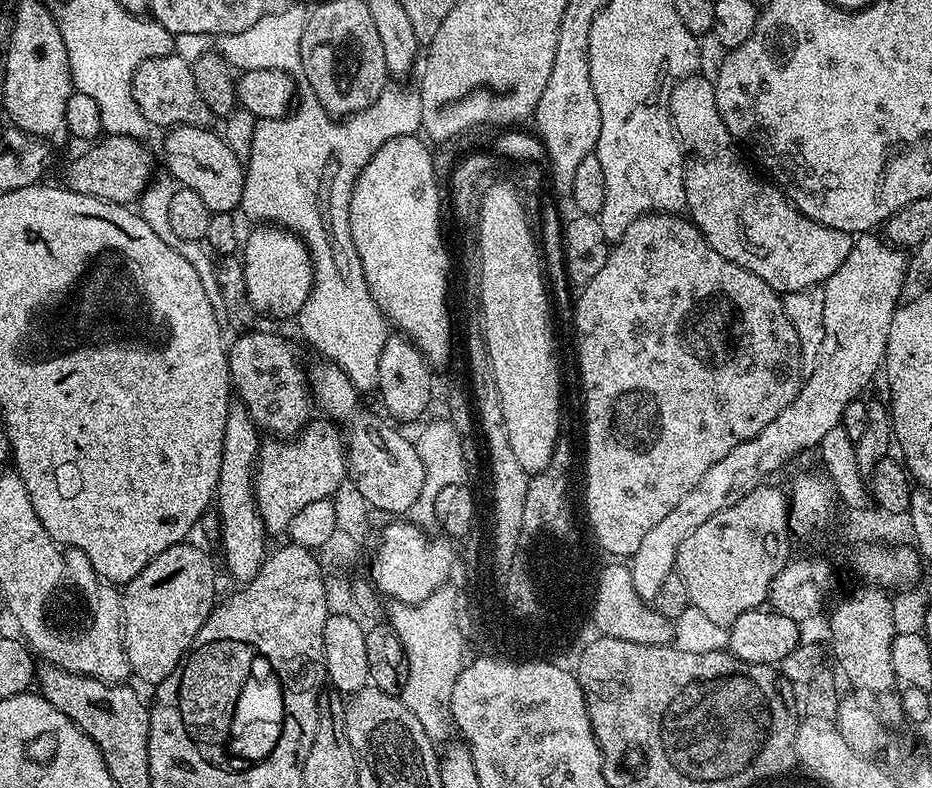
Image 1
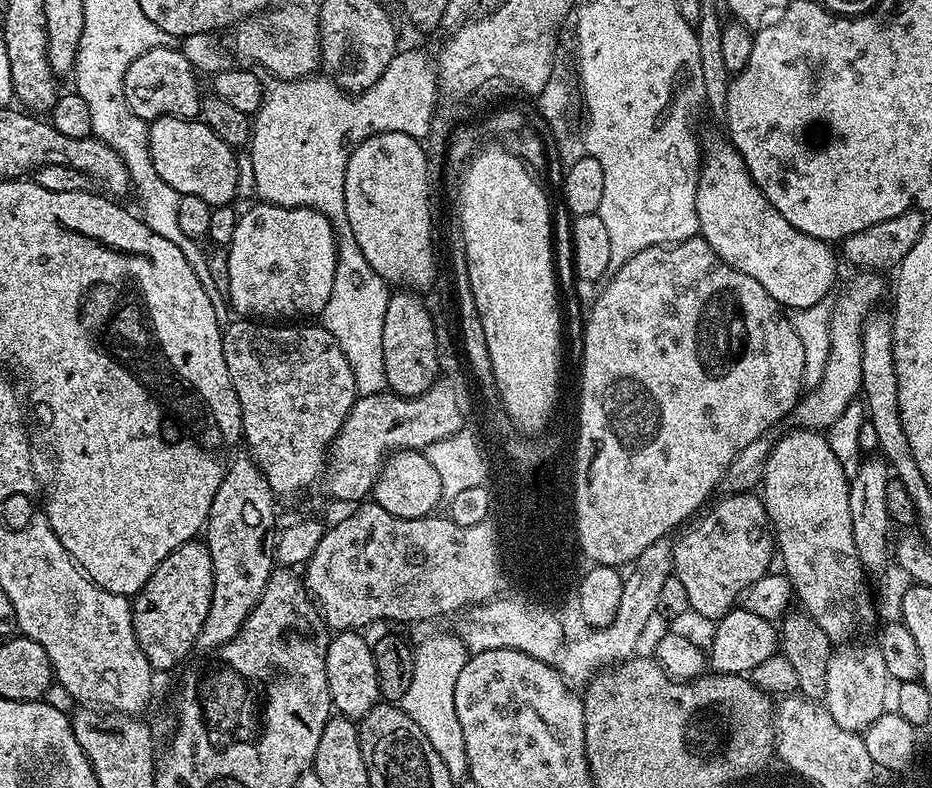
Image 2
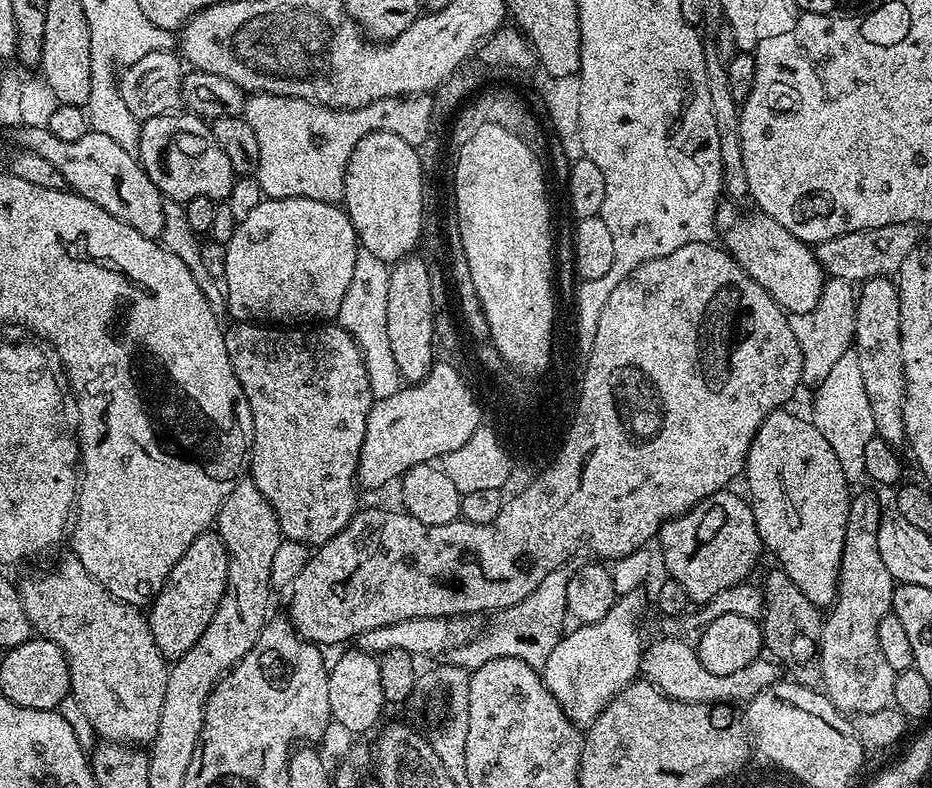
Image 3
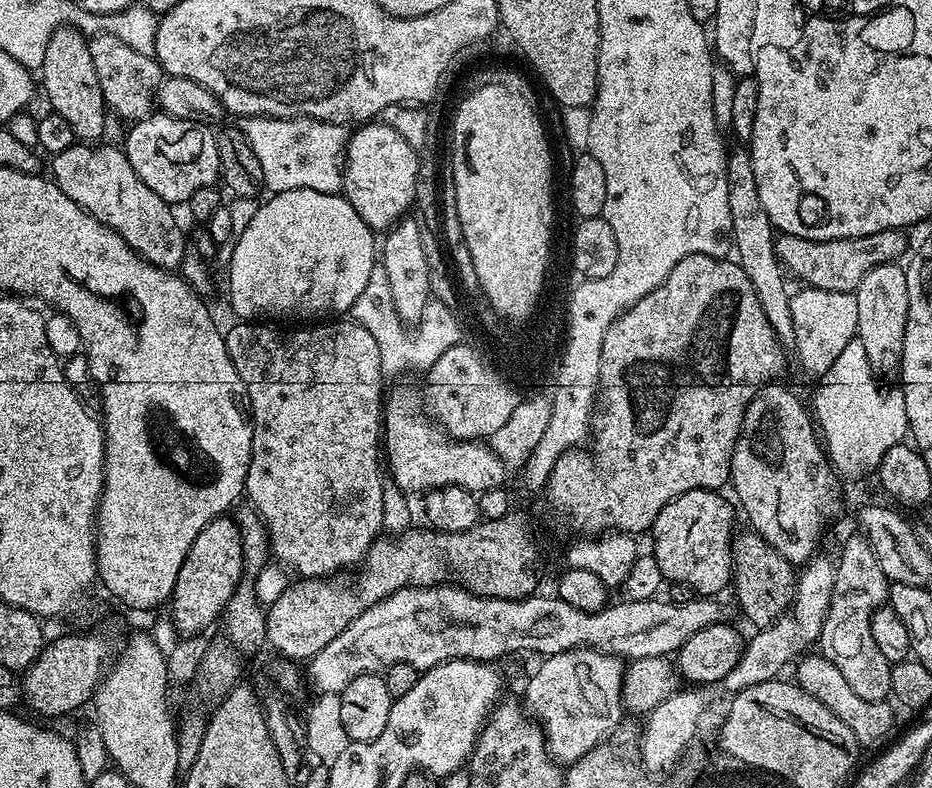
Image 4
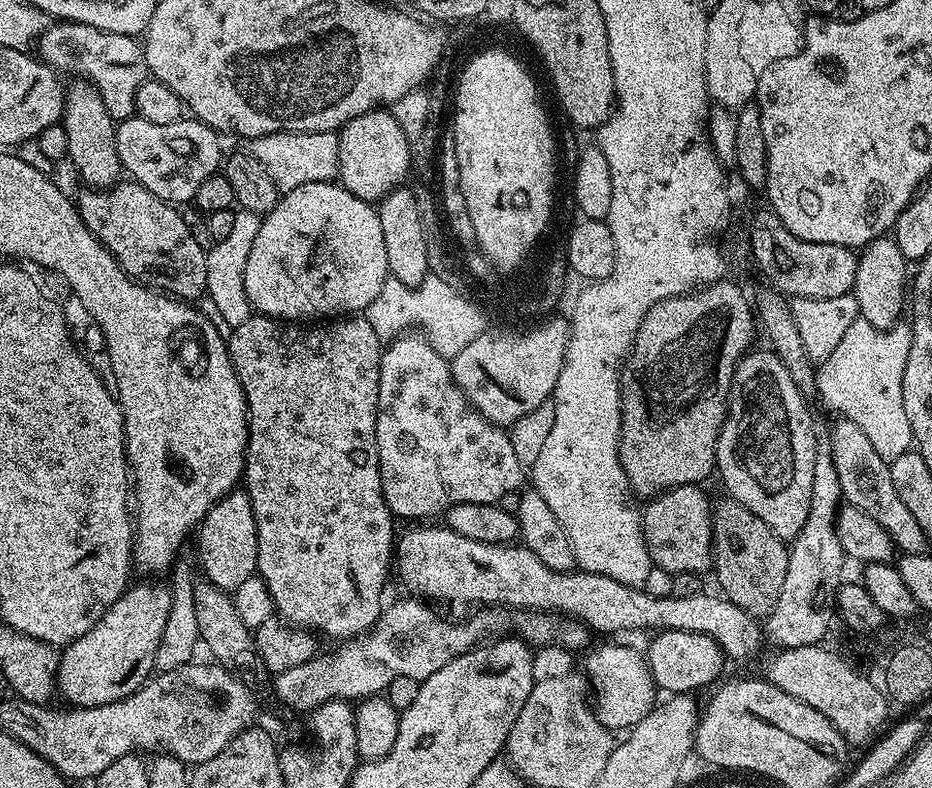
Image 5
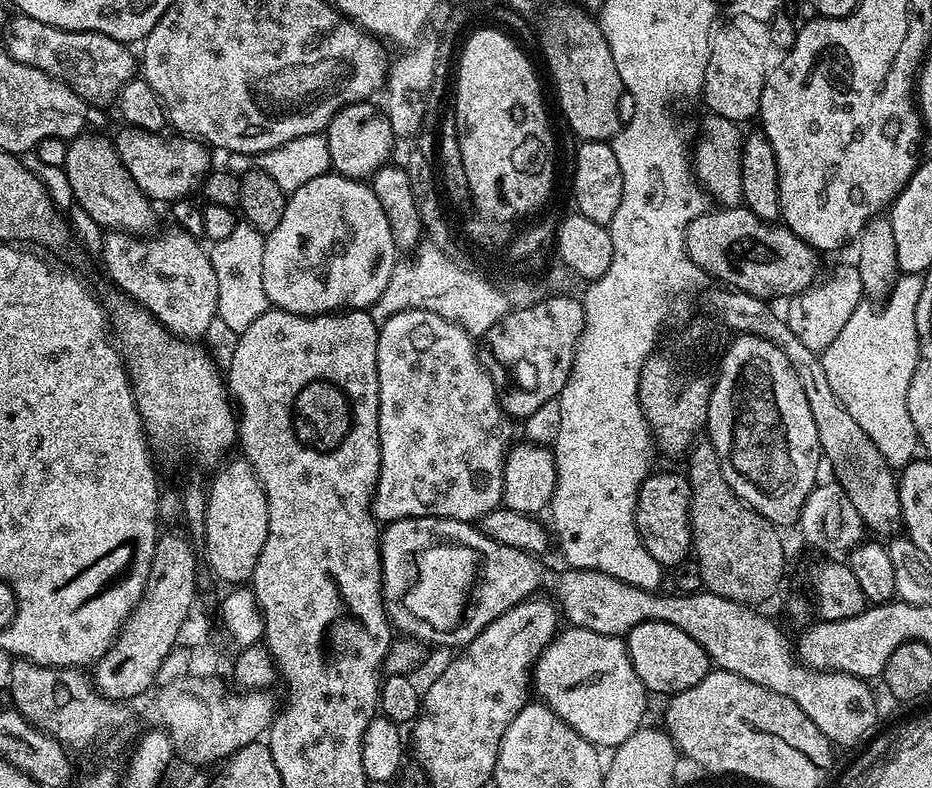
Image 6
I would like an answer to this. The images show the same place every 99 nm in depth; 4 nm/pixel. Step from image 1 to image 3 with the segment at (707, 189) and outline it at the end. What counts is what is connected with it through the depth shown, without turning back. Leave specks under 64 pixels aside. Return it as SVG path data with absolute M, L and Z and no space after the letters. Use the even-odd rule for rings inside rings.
M724 202L716 210L716 226L722 240L724 236L723 247L785 312L806 314L814 310L826 279L815 251L804 241L794 238L786 226L778 226L778 222L764 212L752 210L749 216L743 216L735 206L735 203Z

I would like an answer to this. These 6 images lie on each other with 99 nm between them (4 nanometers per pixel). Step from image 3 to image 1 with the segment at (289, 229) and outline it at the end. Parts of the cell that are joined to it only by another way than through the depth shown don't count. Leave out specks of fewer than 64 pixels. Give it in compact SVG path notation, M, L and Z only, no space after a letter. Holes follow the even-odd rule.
M256 226L252 233L242 240L242 261L245 272L245 288L253 310L261 317L273 316L276 320L284 320L287 316L299 317L302 306L310 298L312 289L312 256L304 241L294 232L279 226Z

